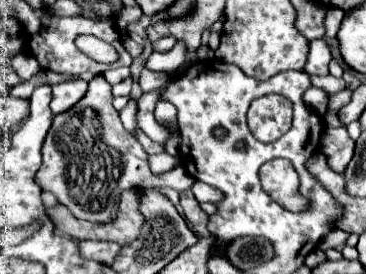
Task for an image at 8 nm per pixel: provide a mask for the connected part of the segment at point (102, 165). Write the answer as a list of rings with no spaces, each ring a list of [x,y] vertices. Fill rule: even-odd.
[[[102,76],[88,82],[88,92],[72,110],[54,116],[42,146],[42,166],[34,180],[42,190],[52,192],[60,204],[70,208],[76,218],[90,222],[114,220],[122,190],[140,188],[140,184],[158,184],[158,176],[150,172],[148,154],[136,136],[122,126],[112,106],[110,84]],[[104,150],[110,156],[102,156]],[[70,158],[82,160],[78,172],[68,172]]]

